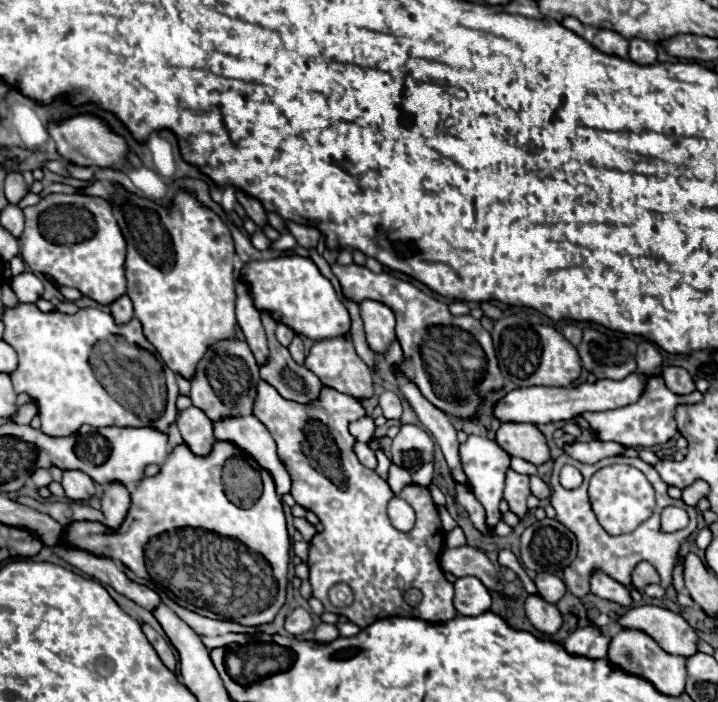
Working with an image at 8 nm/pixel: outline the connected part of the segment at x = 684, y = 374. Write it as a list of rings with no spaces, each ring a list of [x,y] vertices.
[[[667,366],[661,376],[663,376],[667,388],[675,394],[689,394],[695,390],[695,382],[693,382],[691,374],[681,366]]]

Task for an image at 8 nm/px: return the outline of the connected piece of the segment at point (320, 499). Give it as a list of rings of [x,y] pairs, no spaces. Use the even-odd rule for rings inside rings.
[[[259,380],[253,416],[265,424],[277,442],[277,456],[285,464],[293,488],[295,502],[315,512],[323,524],[323,532],[315,534],[309,548],[309,582],[313,596],[319,598],[327,612],[343,614],[357,626],[371,626],[375,620],[391,616],[419,614],[427,622],[445,622],[457,616],[453,606],[453,584],[449,584],[439,566],[443,546],[443,526],[437,506],[423,486],[409,484],[401,498],[415,510],[415,530],[409,534],[391,526],[387,504],[395,496],[387,482],[375,470],[365,468],[355,454],[355,436],[349,434],[349,424],[367,416],[361,400],[323,386],[319,396],[309,404],[299,404],[283,398],[269,382]],[[335,584],[351,586],[355,600],[351,608],[335,608],[329,602],[329,588]],[[419,588],[423,600],[417,608],[403,602],[403,592]]]

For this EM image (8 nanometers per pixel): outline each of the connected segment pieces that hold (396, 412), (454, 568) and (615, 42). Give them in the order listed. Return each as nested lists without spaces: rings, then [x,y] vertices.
[[[385,390],[381,396],[379,396],[379,406],[383,410],[383,416],[387,420],[399,420],[401,418],[401,400],[395,392],[389,392]]]
[[[471,546],[447,548],[441,554],[441,566],[443,566],[445,572],[451,572],[457,578],[461,578],[461,576],[475,576],[489,590],[501,590],[495,566],[477,548],[471,548]]]
[[[599,30],[593,38],[593,46],[605,54],[611,54],[611,56],[621,56],[621,58],[627,58],[627,50],[629,50],[629,40],[623,38],[621,34],[617,32],[609,32],[609,30]]]

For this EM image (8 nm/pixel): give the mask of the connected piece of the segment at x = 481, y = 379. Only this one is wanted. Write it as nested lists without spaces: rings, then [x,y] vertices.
[[[333,264],[331,272],[339,278],[343,294],[355,302],[371,298],[393,308],[397,316],[397,340],[405,348],[405,372],[413,376],[423,396],[449,416],[473,416],[483,394],[503,386],[491,334],[473,316],[453,316],[445,302],[387,272],[375,274],[359,264]]]

